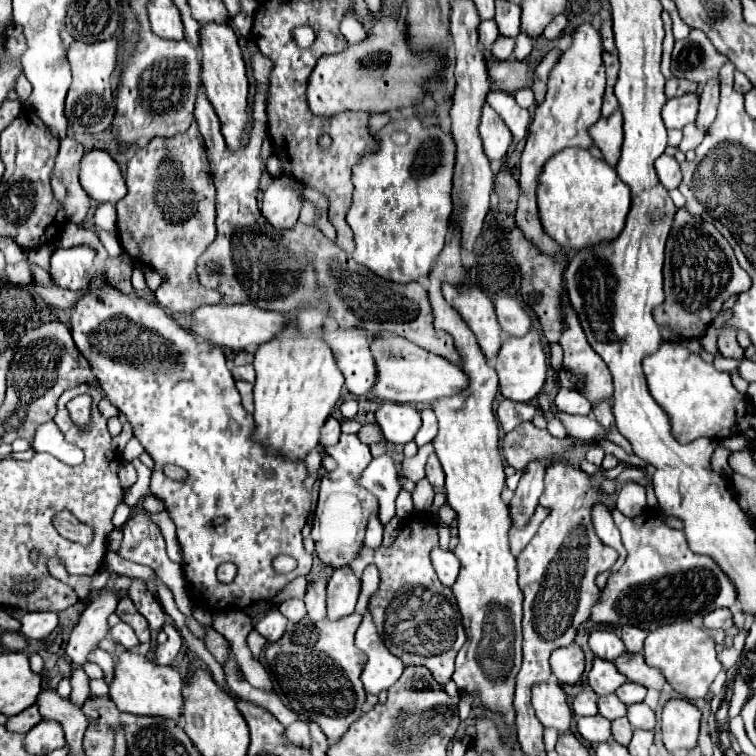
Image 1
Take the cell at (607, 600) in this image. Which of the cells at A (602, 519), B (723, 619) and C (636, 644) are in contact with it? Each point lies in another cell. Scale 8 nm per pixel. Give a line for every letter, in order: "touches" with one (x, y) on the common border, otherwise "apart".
A: touches (620, 537)
B: touches (714, 609)
C: touches (634, 625)

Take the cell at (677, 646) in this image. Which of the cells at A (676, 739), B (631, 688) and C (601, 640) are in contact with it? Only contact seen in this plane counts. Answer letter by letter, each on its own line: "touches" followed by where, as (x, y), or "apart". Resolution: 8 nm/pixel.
A: touches (682, 697)
B: apart
C: apart

